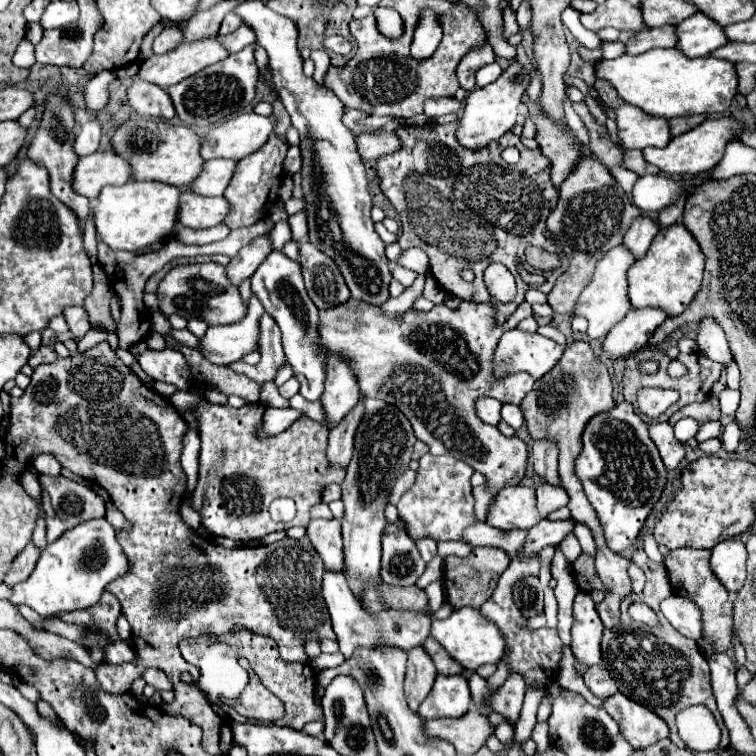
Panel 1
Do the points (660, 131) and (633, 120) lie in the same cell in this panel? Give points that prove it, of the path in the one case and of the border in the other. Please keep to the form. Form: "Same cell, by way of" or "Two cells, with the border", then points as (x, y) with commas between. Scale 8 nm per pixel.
Same cell, by way of (645, 127)

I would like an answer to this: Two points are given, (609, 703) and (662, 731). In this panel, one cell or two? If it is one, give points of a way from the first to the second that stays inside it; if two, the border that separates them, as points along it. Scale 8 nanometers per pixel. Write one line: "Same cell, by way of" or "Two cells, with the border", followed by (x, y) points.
Same cell, by way of (625, 705), (634, 718)

